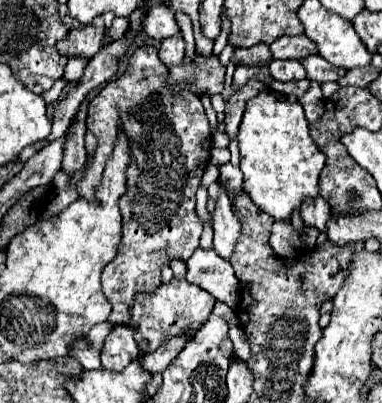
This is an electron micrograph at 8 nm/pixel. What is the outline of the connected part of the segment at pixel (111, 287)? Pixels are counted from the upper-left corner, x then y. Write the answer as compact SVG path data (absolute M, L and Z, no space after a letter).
M139 46L125 72L109 82L89 108L87 128L97 136L99 144L95 158L79 184L79 196L89 198L95 192L95 182L103 174L103 164L111 156L117 138L117 124L123 124L125 134L133 142L133 160L127 172L127 192L121 198L123 238L119 252L107 270L103 270L103 294L111 302L111 324L127 324L129 308L137 292L151 290L161 284L161 266L173 258L187 260L199 246L203 222L195 212L195 192L201 184L203 170L209 162L211 128L201 100L191 92L173 94L165 84L167 68L159 60L157 48Z

